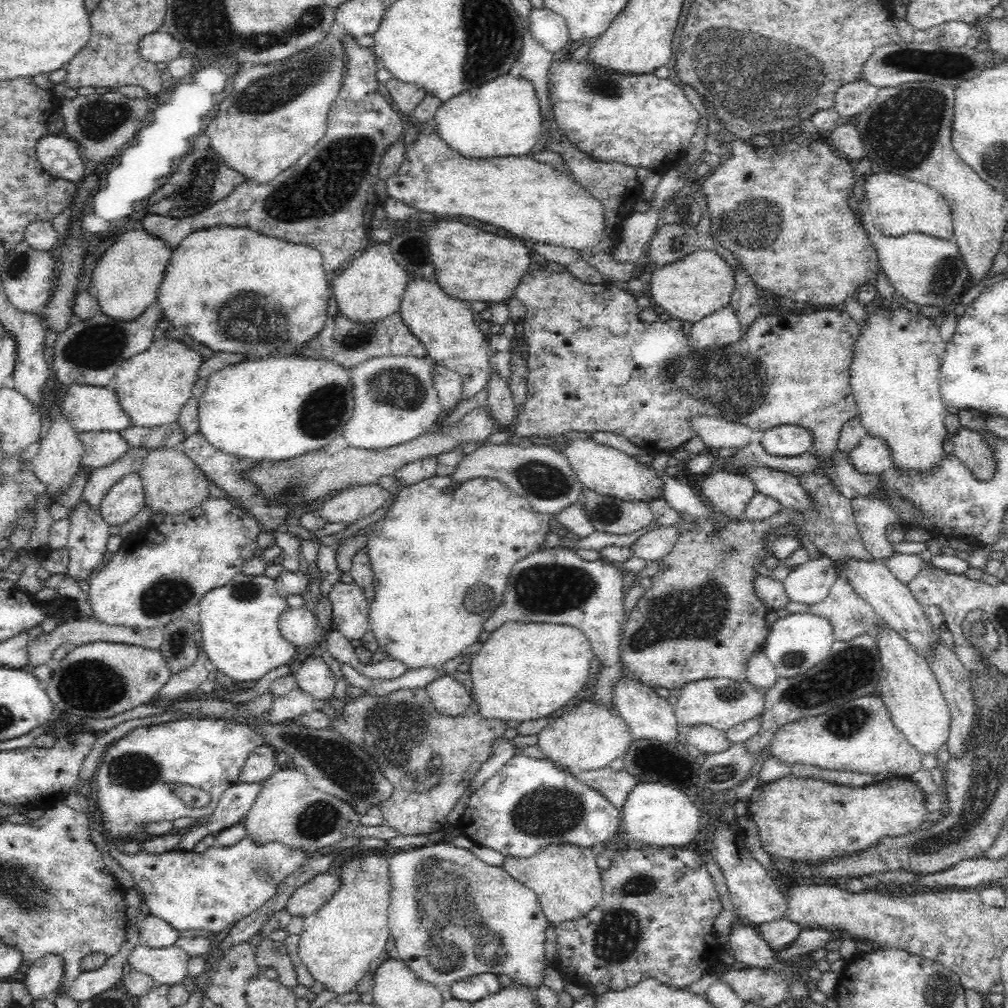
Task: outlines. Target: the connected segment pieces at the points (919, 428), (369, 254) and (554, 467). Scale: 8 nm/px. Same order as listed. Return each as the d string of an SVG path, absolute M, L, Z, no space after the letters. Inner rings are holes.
M904 307L899 310L878 310L872 314L862 326L862 336L855 341L850 387L860 424L868 435L880 438L888 445L893 466L910 475L930 471L946 454L943 444L950 436L944 425L947 413L939 388L939 370L945 350L946 342L940 337L939 328L929 318L912 314Z
M370 241L368 250L352 260L350 268L334 279L332 297L338 303L339 313L346 319L353 320L353 323L376 323L399 314L409 280L404 268L396 264L388 242Z
M550 442L530 444L528 448L521 447L520 444L486 444L464 455L451 476L454 486L469 481L470 478L494 478L525 498L534 510L551 516L556 516L567 506L579 503L583 490L567 458L560 450L554 450Z

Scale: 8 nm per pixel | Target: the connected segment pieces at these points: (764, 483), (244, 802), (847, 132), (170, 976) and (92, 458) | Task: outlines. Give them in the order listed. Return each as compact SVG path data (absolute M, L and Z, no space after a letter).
M750 467L748 476L758 493L774 498L784 509L804 512L811 506L811 496L802 488L797 476L770 467Z
M262 782L238 783L222 794L214 813L206 818L205 823L192 832L187 832L180 841L179 850L190 850L198 840L207 834L217 835L221 830L242 822L250 812L254 802L262 791Z
M845 121L838 125L827 134L827 139L830 141L830 146L834 146L834 150L838 150L838 154L842 154L848 161L859 161L866 155L861 134L858 133L854 121Z
M138 944L132 948L127 963L130 968L150 976L155 984L175 985L188 975L190 957L176 944L166 948L150 948Z
M90 431L78 433L78 438L82 441L81 466L88 468L104 467L122 458L126 454L129 446L125 438L118 432L110 431Z

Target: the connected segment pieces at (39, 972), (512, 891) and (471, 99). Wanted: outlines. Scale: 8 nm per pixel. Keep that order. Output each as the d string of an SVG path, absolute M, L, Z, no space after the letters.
M50 955L32 963L22 982L33 1002L44 1000L48 994L56 992L62 980L62 961L60 957Z
M430 843L389 857L391 901L388 922L402 959L423 981L440 988L477 974L505 974L536 988L544 978L544 941L550 923L536 893L498 866L489 866L471 850L448 843Z
M510 74L492 79L472 91L463 91L462 94L443 102L435 112L433 122L438 137L450 149L458 151L458 154L465 155L469 159L529 156L541 144L542 118L534 87L530 81Z

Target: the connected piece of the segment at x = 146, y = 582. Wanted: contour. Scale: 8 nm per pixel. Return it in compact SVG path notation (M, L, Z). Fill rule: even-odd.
M207 498L184 514L168 515L160 524L150 524L144 532L123 540L108 564L88 580L90 618L112 626L164 628L169 622L182 618L186 608L199 604L210 590L228 584L236 574L242 573L244 562L254 556L260 532L261 526L252 514L246 515L228 500L214 498Z

